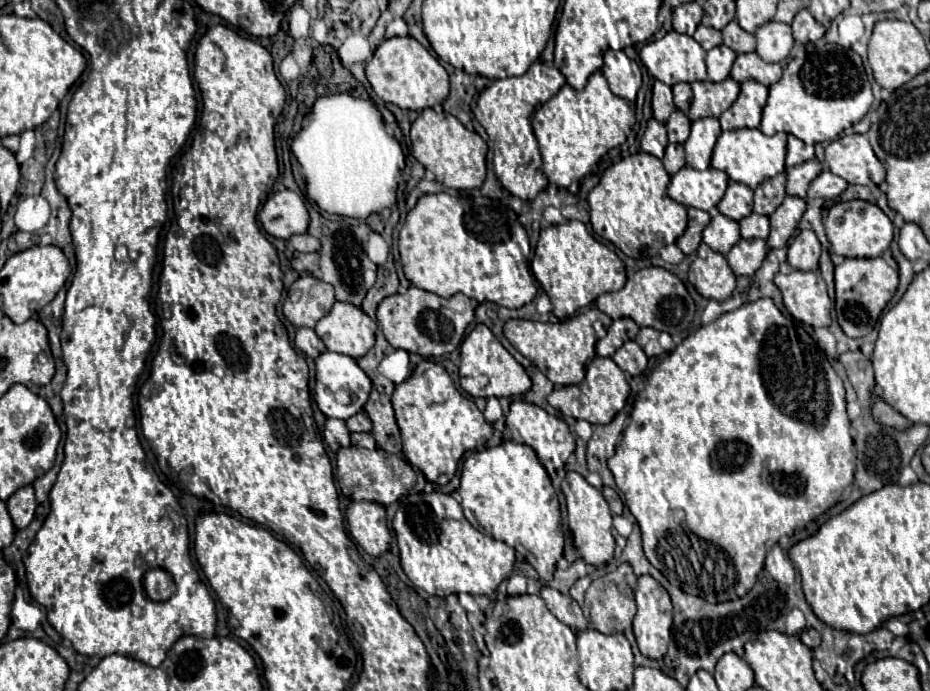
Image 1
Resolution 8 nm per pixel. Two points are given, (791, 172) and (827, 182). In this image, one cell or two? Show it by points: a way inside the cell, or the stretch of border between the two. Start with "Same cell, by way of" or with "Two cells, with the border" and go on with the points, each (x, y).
Two cells, with the border (808, 200), (808, 189), (810, 188), (812, 181), (814, 181), (816, 177), (819, 177), (820, 173), (822, 173), (822, 171), (826, 167)

